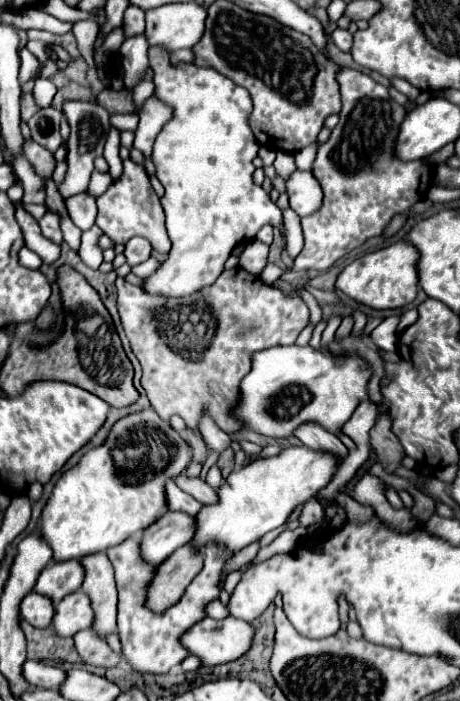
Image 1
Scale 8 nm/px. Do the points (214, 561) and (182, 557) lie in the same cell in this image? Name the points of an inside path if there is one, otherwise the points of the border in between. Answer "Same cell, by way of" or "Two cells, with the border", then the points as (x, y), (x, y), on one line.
Two cells, with the border (167, 610), (181, 600), (187, 586), (191, 584), (195, 576), (198, 576), (199, 572), (203, 569), (203, 554)

